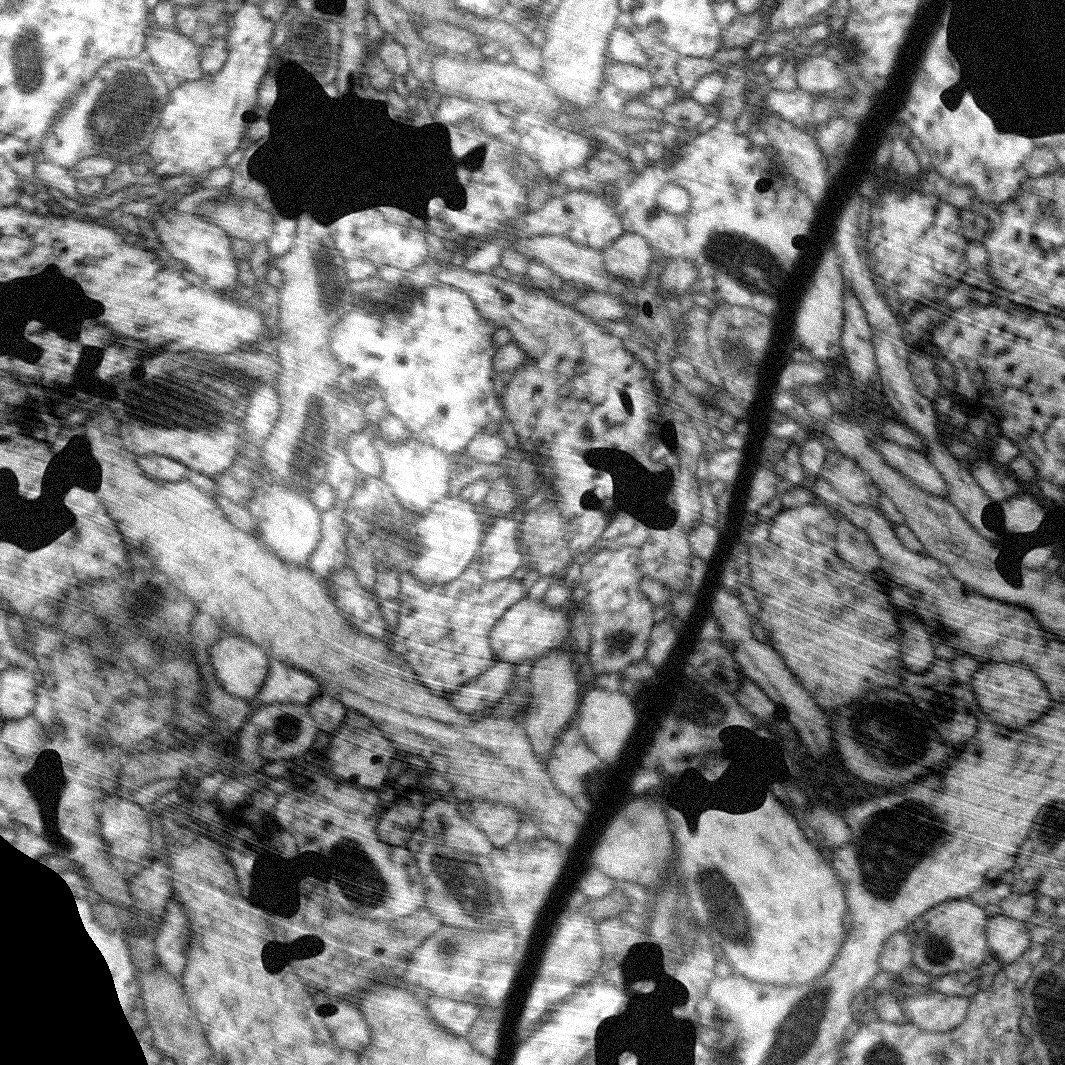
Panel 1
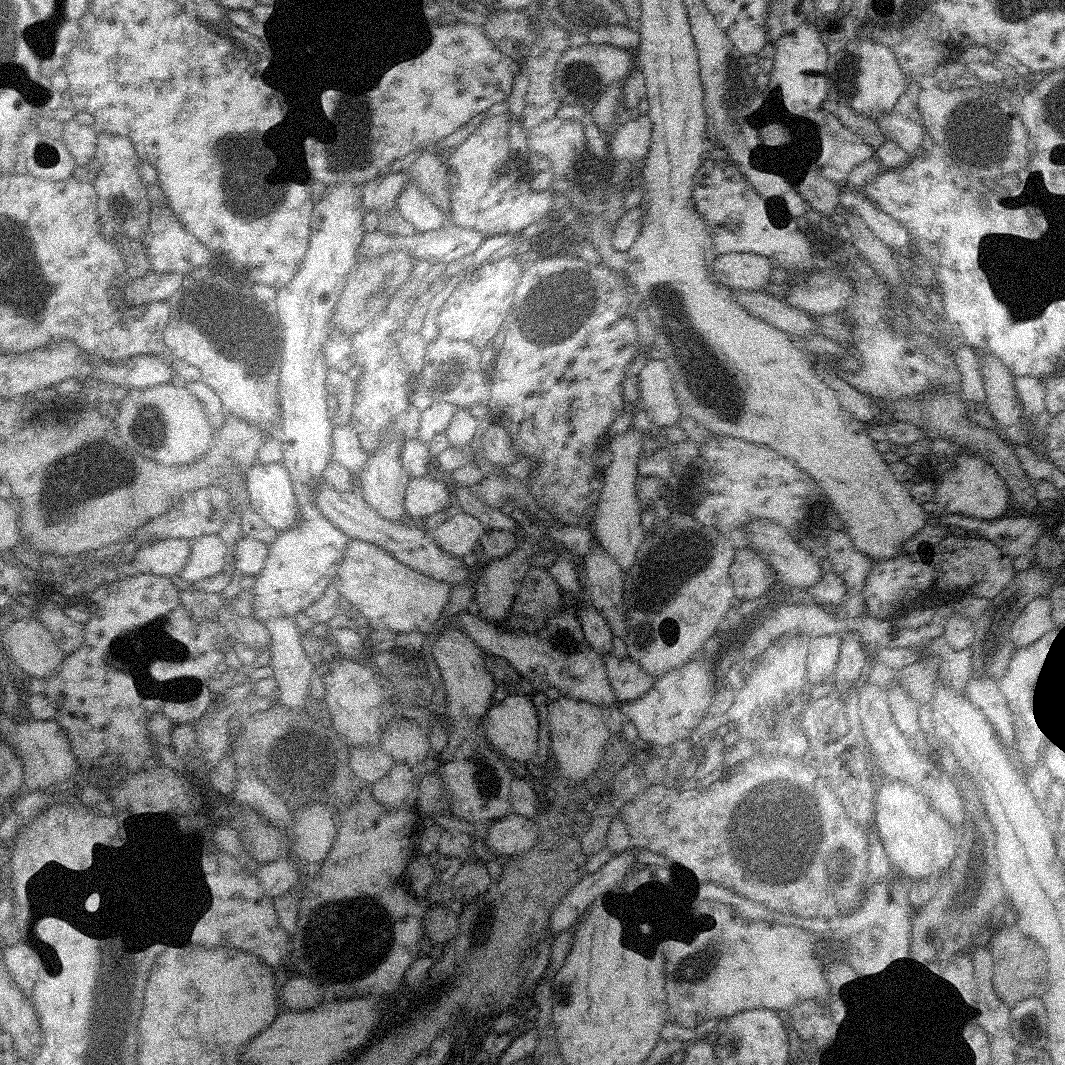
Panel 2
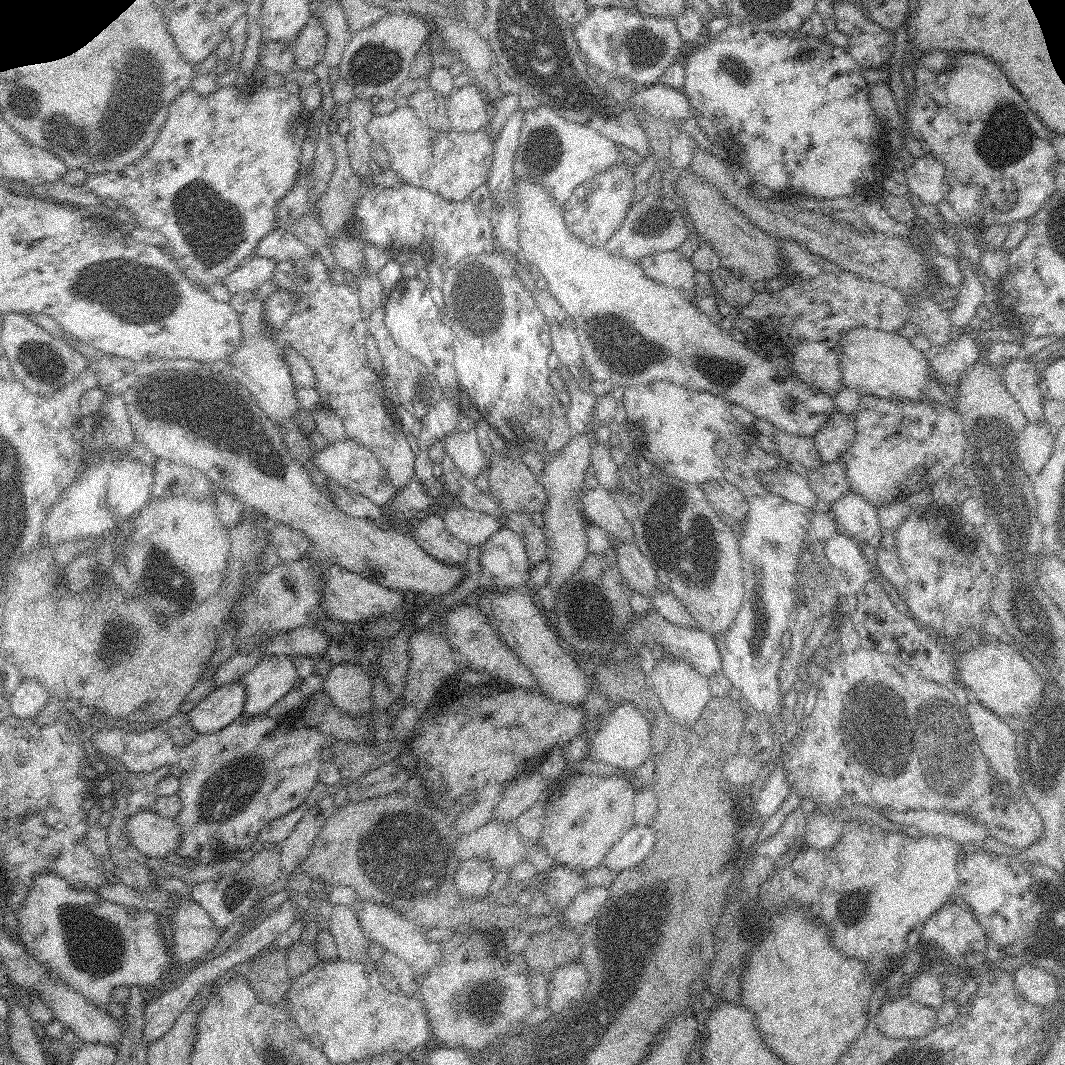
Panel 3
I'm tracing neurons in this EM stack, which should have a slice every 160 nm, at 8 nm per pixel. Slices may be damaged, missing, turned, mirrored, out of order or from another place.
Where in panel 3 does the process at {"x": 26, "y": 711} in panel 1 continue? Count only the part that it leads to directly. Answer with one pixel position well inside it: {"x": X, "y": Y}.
{"x": 31, "y": 698}

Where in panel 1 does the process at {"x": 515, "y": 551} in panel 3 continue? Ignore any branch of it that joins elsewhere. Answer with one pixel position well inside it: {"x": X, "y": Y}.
{"x": 498, "y": 554}

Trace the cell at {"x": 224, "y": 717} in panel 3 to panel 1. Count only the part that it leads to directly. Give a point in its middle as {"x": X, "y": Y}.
{"x": 239, "y": 666}

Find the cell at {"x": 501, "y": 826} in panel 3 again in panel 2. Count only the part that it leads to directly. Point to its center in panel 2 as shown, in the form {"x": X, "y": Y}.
{"x": 369, "y": 764}

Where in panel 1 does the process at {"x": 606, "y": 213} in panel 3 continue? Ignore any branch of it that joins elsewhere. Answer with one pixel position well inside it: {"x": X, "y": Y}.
{"x": 628, "y": 260}

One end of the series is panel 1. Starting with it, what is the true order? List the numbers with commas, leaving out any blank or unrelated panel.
1, 2, 3

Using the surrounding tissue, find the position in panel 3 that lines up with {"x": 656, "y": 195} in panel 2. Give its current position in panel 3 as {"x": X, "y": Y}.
{"x": 500, "y": 159}

